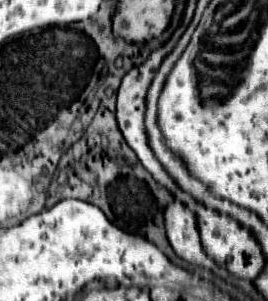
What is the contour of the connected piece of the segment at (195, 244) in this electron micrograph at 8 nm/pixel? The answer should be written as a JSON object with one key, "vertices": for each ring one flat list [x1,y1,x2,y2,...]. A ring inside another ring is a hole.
{"vertices":[[174,201,166,207,166,235,174,249,174,253,192,263,200,265,204,269,216,271,216,265,204,255,200,239,196,237,196,219,190,209,186,209,182,203]]}

